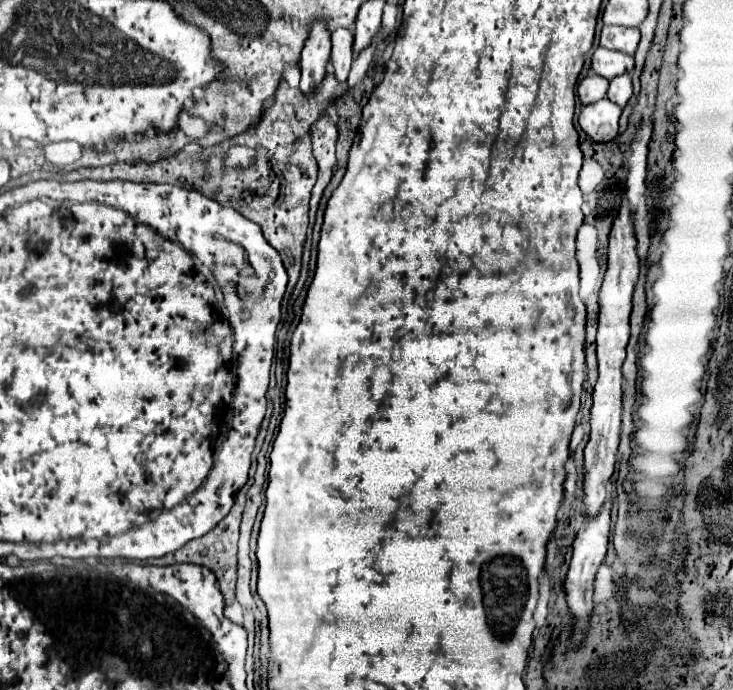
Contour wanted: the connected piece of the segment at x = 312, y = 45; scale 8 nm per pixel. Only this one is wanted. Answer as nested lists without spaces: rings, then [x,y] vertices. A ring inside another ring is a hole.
[[[316,21],[312,23],[310,37],[300,57],[300,71],[302,71],[300,91],[304,95],[308,95],[312,89],[316,89],[322,83],[322,79],[326,77],[328,59],[330,59],[330,33],[324,21],[322,23]]]

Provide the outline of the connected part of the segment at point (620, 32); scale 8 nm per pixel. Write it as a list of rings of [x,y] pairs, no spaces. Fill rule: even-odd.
[[[606,25],[602,29],[602,35],[600,35],[600,47],[622,51],[622,53],[628,53],[628,55],[636,53],[638,41],[640,41],[640,31],[630,29],[630,27]]]

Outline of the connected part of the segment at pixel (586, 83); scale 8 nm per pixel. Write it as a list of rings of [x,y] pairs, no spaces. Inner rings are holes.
[[[588,75],[578,85],[578,97],[580,97],[582,105],[590,105],[598,99],[604,99],[606,91],[608,91],[608,79],[604,79],[600,75]]]

